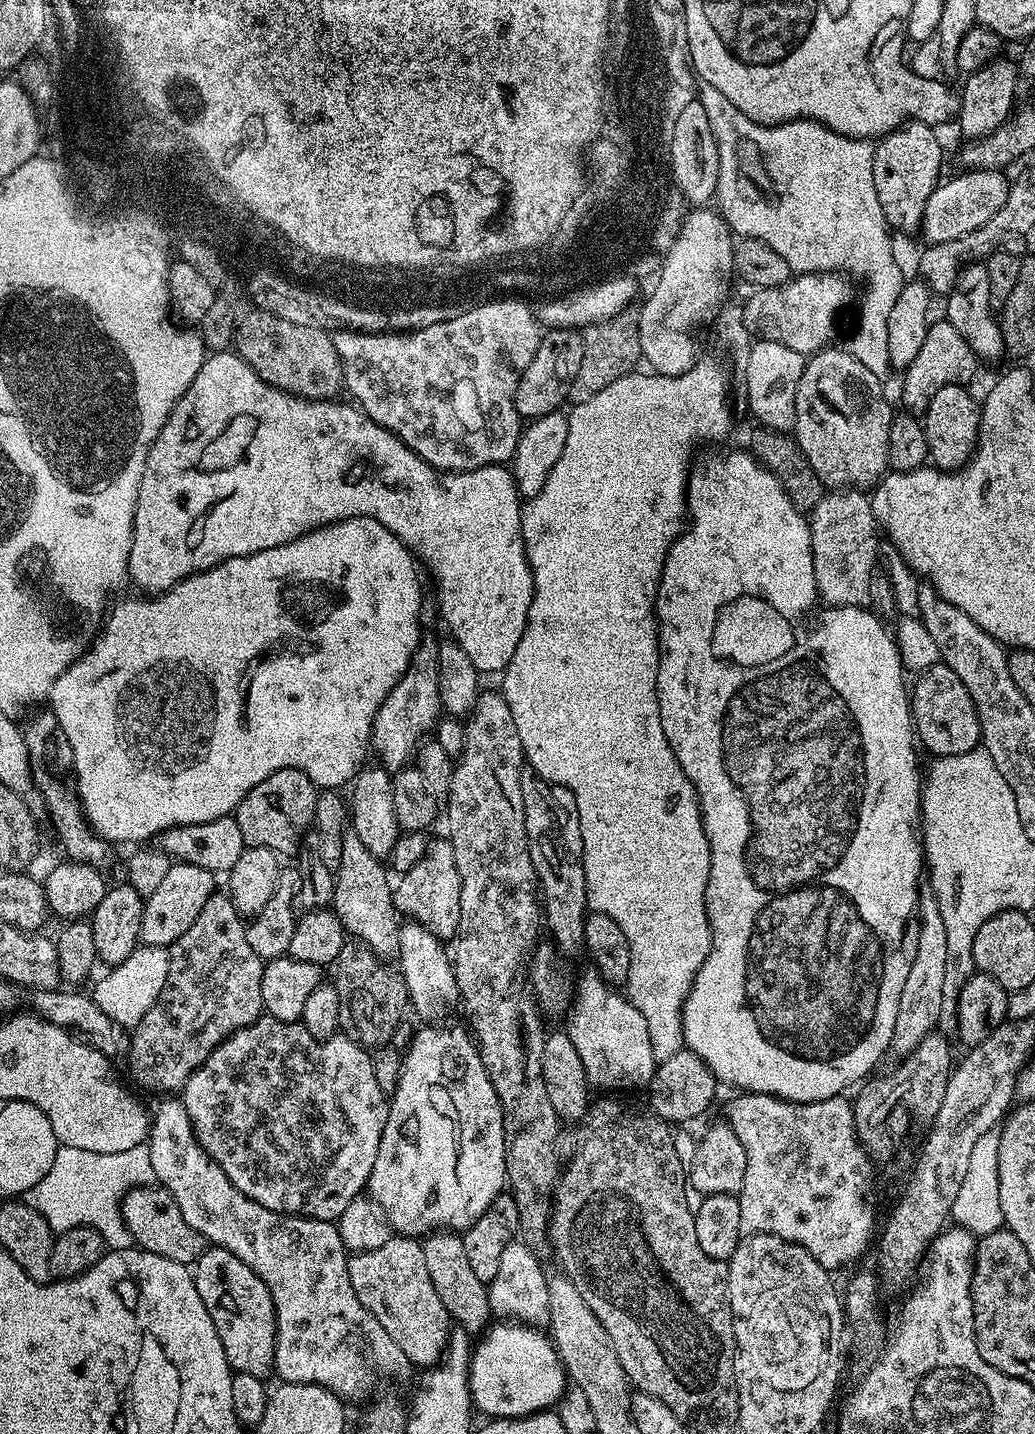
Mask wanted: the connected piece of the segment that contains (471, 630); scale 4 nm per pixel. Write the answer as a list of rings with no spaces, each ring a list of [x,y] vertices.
[[[213,351],[211,355],[205,359],[204,364],[198,370],[198,374],[194,378],[194,382],[190,382],[190,386],[186,390],[186,394],[182,394],[182,398],[176,401],[174,410],[170,414],[170,418],[166,418],[166,426],[162,426],[162,430],[158,434],[158,438],[154,438],[154,442],[148,451],[146,458],[146,470],[142,474],[142,486],[138,490],[138,502],[136,503],[136,513],[134,514],[134,526],[132,527],[132,545],[130,546],[130,558],[128,559],[128,574],[131,583],[137,584],[141,588],[141,593],[144,594],[159,594],[168,592],[172,589],[172,585],[178,580],[184,580],[188,576],[194,575],[196,572],[207,572],[209,568],[220,564],[224,560],[229,560],[235,556],[249,556],[250,554],[258,554],[262,550],[270,550],[274,546],[282,546],[286,542],[294,542],[298,538],[302,538],[306,533],[314,531],[315,528],[327,528],[330,524],[335,524],[338,520],[349,520],[355,516],[365,516],[366,518],[374,518],[378,522],[382,522],[382,526],[386,526],[386,530],[390,530],[396,535],[401,542],[411,551],[413,557],[421,565],[428,567],[428,572],[432,575],[432,580],[436,583],[436,600],[440,603],[440,616],[448,623],[451,639],[455,640],[458,646],[462,646],[462,650],[466,650],[466,654],[470,658],[470,662],[474,662],[476,671],[481,674],[487,672],[503,673],[507,668],[510,658],[514,658],[514,650],[518,646],[518,642],[522,638],[522,630],[528,621],[528,611],[530,610],[530,602],[532,601],[532,570],[528,567],[528,559],[524,556],[524,546],[520,538],[520,514],[522,511],[522,497],[516,491],[517,477],[511,476],[504,466],[489,466],[487,468],[470,468],[467,470],[437,470],[432,465],[426,463],[420,455],[412,448],[399,440],[393,432],[383,428],[378,422],[371,420],[366,413],[359,407],[353,406],[351,403],[340,404],[341,402],[333,402],[331,400],[305,400],[303,396],[291,396],[289,392],[278,390],[274,386],[270,386],[262,378],[258,378],[258,374],[254,374],[254,370],[250,370],[247,362],[240,357],[235,351]]]

